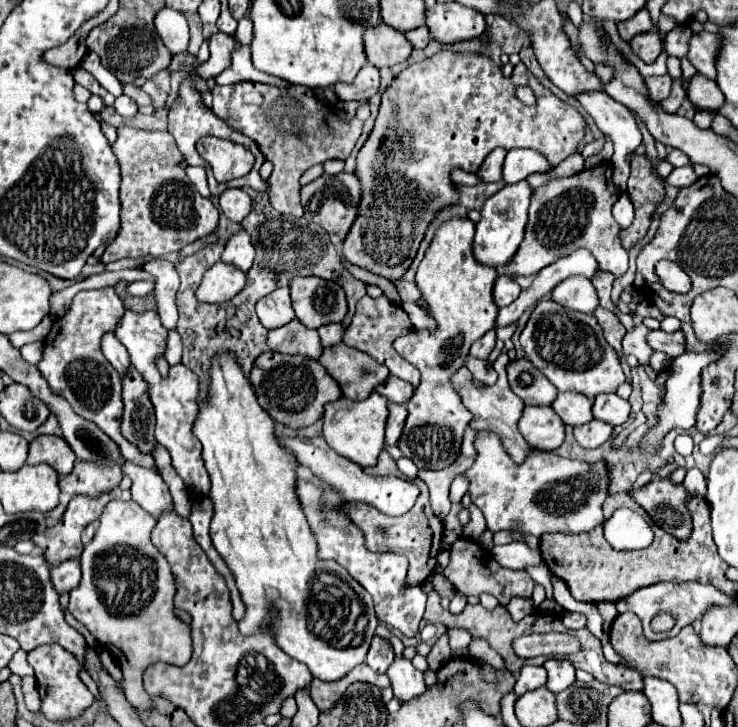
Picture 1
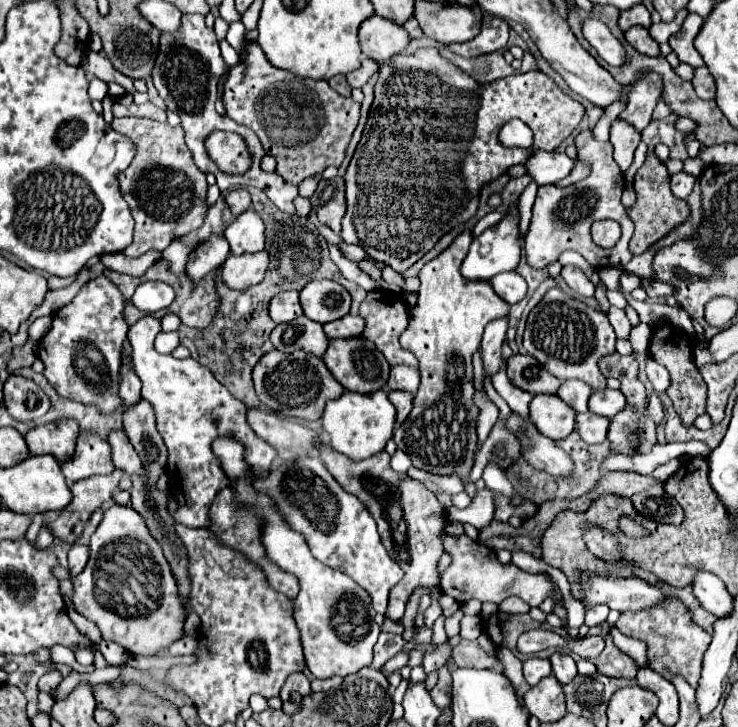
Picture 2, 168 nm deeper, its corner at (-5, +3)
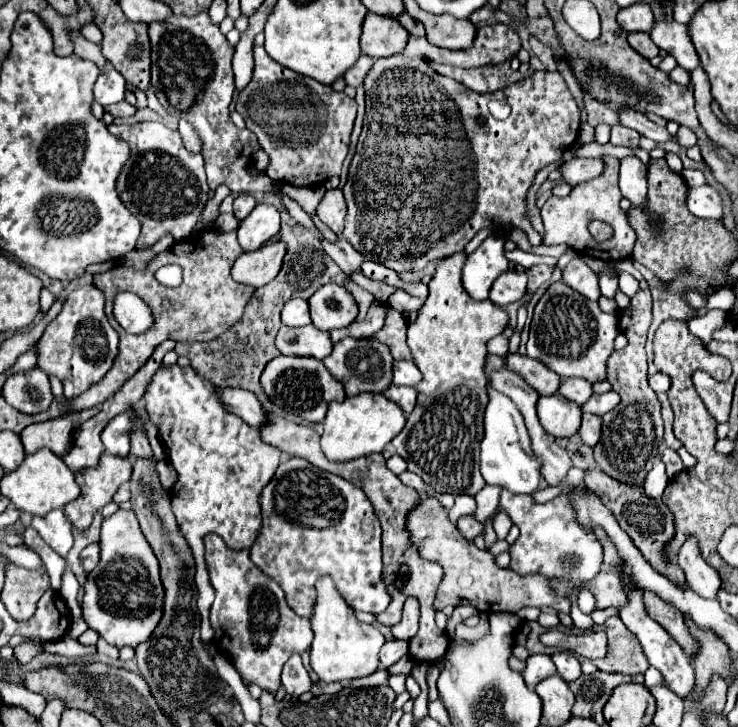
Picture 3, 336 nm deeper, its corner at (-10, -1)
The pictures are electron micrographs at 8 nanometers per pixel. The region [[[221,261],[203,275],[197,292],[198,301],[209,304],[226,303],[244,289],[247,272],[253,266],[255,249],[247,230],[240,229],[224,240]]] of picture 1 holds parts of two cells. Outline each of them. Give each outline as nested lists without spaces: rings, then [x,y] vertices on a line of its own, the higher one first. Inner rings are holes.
[[[240,229],[239,232],[225,239],[224,243],[221,261],[247,273],[255,259],[255,249],[247,230]]]
[[[218,261],[206,270],[195,295],[200,302],[226,303],[244,289],[246,280],[246,272],[231,264]]]

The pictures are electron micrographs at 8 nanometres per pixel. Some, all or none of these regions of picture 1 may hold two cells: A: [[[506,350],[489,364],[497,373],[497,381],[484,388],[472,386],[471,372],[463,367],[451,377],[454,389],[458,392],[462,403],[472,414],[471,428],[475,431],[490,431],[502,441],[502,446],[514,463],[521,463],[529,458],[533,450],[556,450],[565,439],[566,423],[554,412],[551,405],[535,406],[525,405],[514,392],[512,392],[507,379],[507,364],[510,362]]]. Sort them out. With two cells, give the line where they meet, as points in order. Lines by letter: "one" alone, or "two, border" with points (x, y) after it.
A: two, border (525, 405), (517, 425), (521, 435), (534, 449)

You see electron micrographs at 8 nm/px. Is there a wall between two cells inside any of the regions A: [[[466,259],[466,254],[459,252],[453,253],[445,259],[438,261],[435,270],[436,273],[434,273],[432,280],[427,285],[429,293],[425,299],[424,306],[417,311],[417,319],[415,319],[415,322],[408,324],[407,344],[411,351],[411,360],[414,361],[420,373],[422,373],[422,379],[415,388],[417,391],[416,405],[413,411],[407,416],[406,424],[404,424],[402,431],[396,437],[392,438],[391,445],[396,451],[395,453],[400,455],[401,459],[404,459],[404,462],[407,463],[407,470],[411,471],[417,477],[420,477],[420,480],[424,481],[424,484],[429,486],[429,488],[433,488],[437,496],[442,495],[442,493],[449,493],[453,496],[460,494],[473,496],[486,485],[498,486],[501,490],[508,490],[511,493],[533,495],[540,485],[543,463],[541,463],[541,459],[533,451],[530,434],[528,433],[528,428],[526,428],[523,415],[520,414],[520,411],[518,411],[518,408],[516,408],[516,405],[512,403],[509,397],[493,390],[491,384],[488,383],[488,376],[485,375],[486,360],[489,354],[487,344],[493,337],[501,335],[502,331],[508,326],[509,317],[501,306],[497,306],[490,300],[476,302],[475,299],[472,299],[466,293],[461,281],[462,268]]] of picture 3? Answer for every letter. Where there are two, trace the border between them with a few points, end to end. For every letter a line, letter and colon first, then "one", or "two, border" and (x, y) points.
A: two, border (488, 383), (488, 401), (484, 409), (478, 468), (487, 484)

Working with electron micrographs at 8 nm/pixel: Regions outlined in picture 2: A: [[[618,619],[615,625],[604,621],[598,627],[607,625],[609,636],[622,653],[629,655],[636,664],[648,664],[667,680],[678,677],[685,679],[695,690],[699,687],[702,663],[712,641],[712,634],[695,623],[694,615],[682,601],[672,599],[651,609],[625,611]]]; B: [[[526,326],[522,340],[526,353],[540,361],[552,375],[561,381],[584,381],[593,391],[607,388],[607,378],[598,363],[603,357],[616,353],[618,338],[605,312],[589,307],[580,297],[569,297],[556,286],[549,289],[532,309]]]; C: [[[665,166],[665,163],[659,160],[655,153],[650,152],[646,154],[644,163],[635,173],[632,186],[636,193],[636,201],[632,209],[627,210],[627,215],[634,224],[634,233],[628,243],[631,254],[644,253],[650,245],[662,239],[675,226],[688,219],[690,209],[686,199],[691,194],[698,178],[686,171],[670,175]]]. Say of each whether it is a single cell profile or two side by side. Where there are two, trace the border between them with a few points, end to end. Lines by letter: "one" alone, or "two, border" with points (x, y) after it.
A: two, border (615, 624), (623, 635), (640, 640), (644, 644), (648, 663)
B: one
C: two, border (670, 175), (670, 190), (678, 198), (685, 200)

